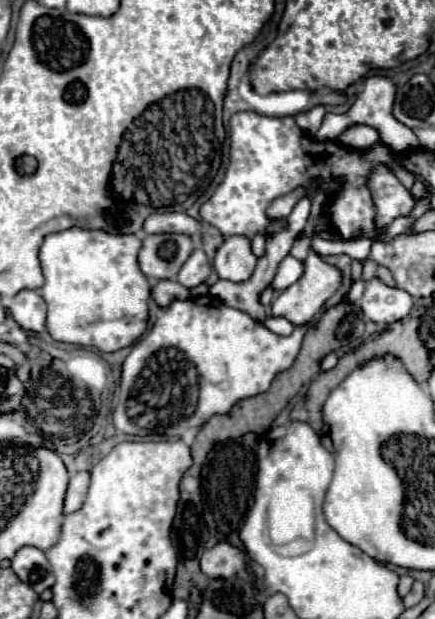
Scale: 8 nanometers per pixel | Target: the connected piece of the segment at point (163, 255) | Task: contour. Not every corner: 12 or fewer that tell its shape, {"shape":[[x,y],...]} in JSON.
{"shape":[[184,234],[142,240],[140,270],[174,280],[194,250]]}

